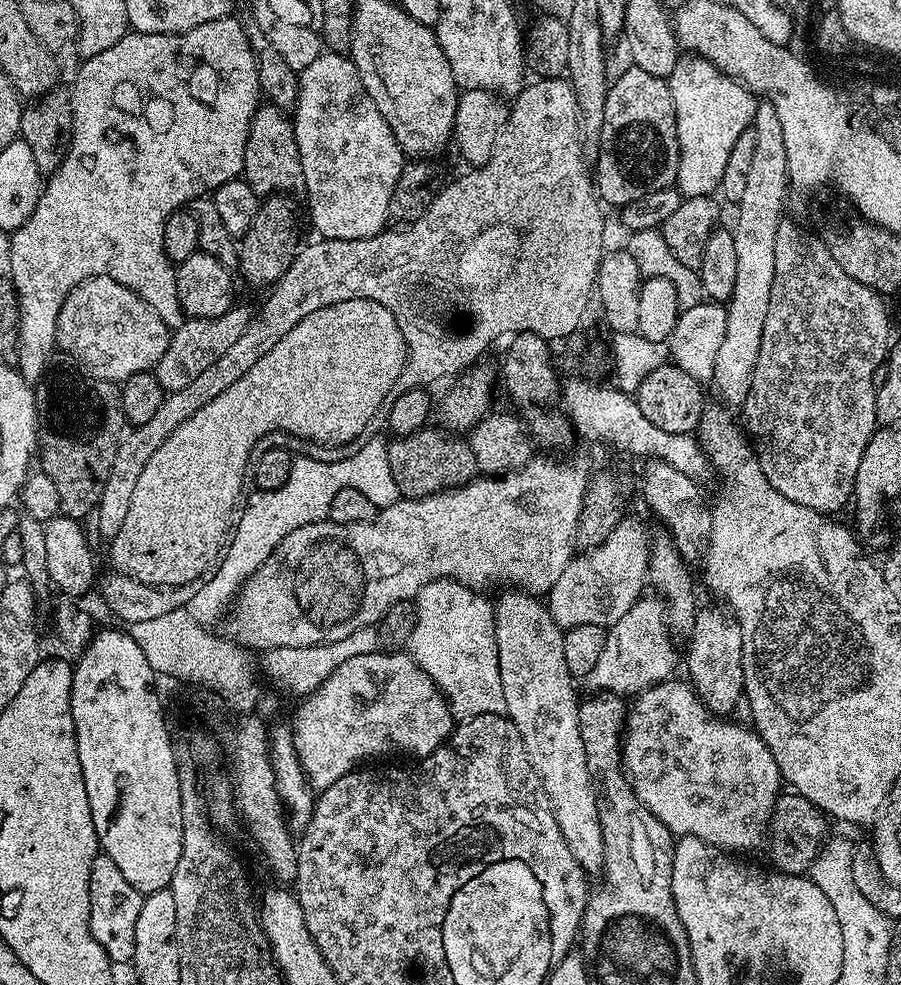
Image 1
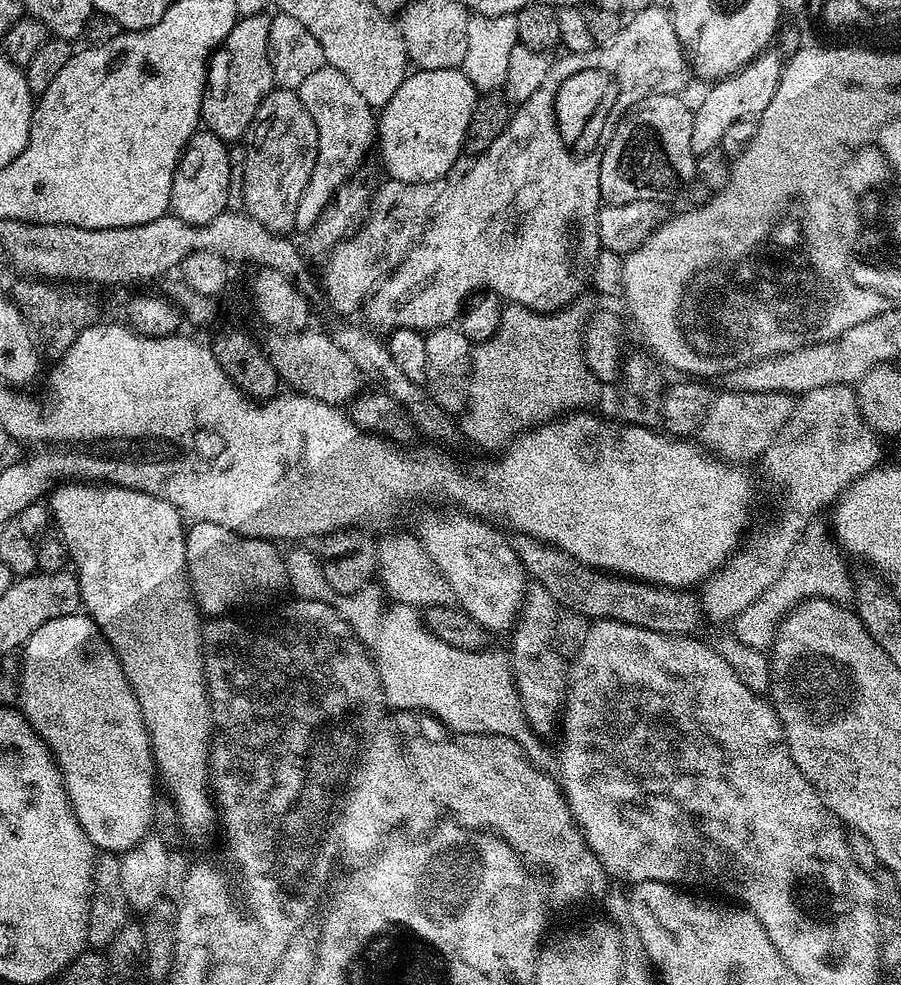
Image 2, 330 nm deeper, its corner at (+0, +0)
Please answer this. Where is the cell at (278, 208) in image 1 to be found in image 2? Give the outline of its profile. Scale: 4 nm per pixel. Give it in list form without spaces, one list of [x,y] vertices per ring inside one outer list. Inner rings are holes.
[[[276,88],[258,106],[258,114],[251,128],[248,129],[242,146],[246,150],[246,166],[244,167],[244,211],[252,216],[266,230],[288,234],[295,229],[295,214],[302,194],[314,174],[314,162],[318,158],[318,126],[314,126],[314,118],[310,118],[310,110],[302,106],[299,91],[290,88]]]

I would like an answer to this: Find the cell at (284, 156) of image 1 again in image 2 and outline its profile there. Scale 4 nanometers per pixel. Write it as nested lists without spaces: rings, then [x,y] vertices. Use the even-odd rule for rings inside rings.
[[[264,12],[253,16],[239,17],[234,30],[230,30],[230,34],[226,34],[223,44],[212,53],[212,58],[208,62],[208,81],[204,87],[200,118],[203,127],[207,131],[213,132],[220,140],[225,142],[243,141],[247,137],[248,129],[256,120],[258,106],[262,106],[264,99],[276,88],[274,70],[270,66],[270,54],[268,53],[271,25],[272,16]]]

